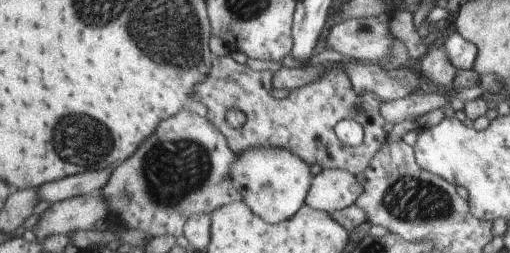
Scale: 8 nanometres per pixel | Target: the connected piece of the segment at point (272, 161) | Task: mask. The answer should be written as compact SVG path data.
M276 146L248 148L243 153L235 154L235 158L231 163L231 180L239 194L243 196L242 201L257 216L268 223L277 224L291 218L302 209L302 199L307 199L308 189L311 189L310 183L313 182L308 164L308 162L304 162L300 155L295 154L288 148Z

